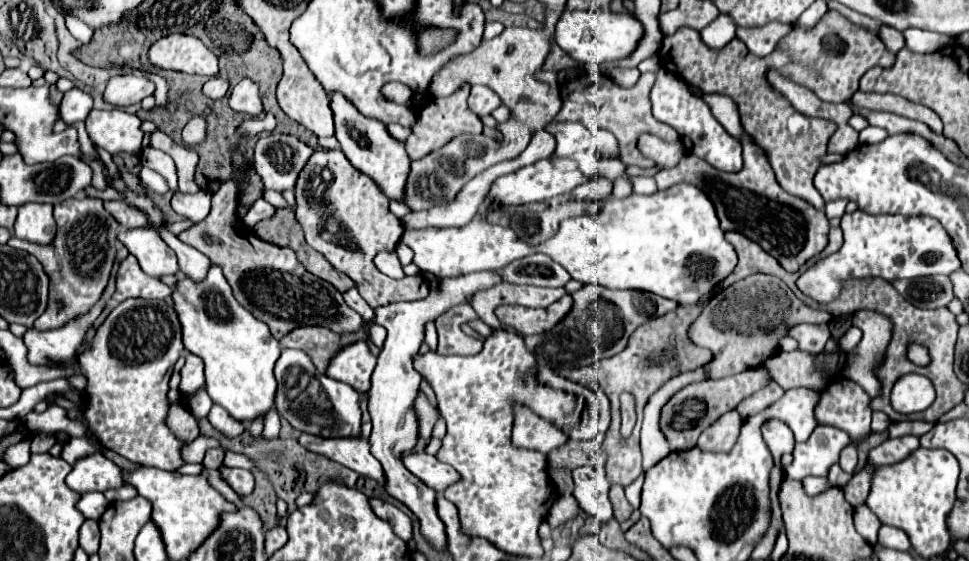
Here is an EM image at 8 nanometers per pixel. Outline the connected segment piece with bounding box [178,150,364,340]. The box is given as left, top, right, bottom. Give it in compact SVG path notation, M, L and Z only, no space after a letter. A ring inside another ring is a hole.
M232 150L234 178L224 182L212 196L212 210L194 228L178 234L224 270L236 300L248 308L256 318L268 324L272 336L280 340L296 326L326 326L336 332L352 332L363 328L363 319L342 298L342 294L326 280L310 274L290 248L280 248L260 240L242 221L237 224L236 206L240 196L240 180L246 166L244 154ZM232 190L232 193L227 193Z

